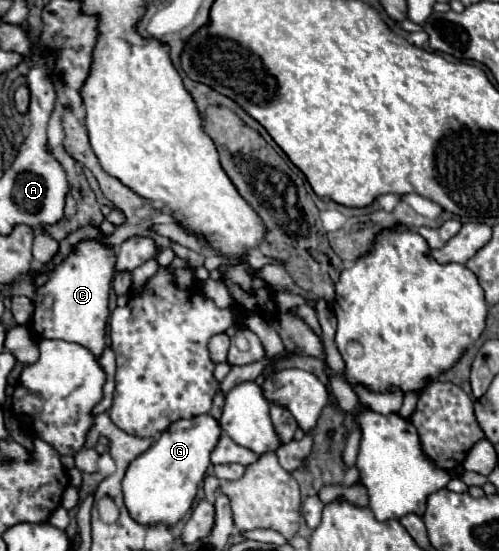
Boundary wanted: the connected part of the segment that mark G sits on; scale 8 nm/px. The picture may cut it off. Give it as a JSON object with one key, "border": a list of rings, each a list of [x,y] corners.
{"border":[[[207,414],[173,422],[157,444],[135,458],[127,468],[123,478],[123,500],[129,516],[141,526],[177,524],[193,504],[197,486],[203,482],[209,466],[209,454],[215,448],[215,442],[219,442],[219,436],[219,422]]]}

